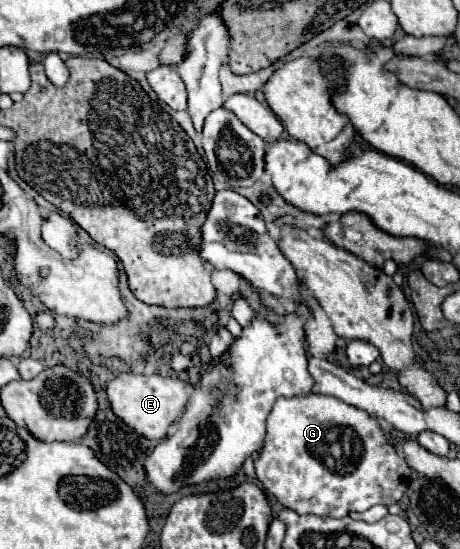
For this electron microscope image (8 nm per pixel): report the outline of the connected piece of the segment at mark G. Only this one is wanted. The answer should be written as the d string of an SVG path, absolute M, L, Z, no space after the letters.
M307 394L293 398L279 398L267 418L267 438L255 460L257 480L267 494L275 496L285 508L299 514L343 518L349 512L363 512L375 504L391 506L407 492L413 470L407 466L403 454L387 444L387 432L381 430L379 420L365 410L353 408L337 398Z

